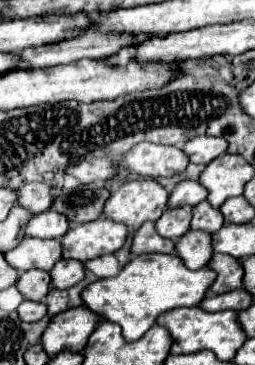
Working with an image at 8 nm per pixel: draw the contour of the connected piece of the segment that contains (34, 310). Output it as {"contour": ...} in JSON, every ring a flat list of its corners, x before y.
{"contour":[[24,301,18,307,18,315,22,321,38,321,48,313,46,303,36,303,36,301]]}

